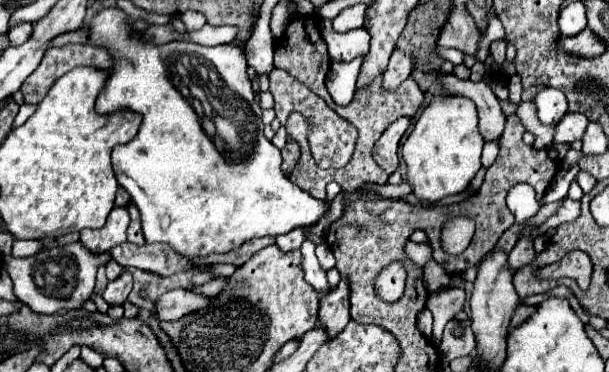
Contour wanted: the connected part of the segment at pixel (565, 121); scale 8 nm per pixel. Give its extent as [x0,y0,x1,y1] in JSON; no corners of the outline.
[554,114,590,144]

